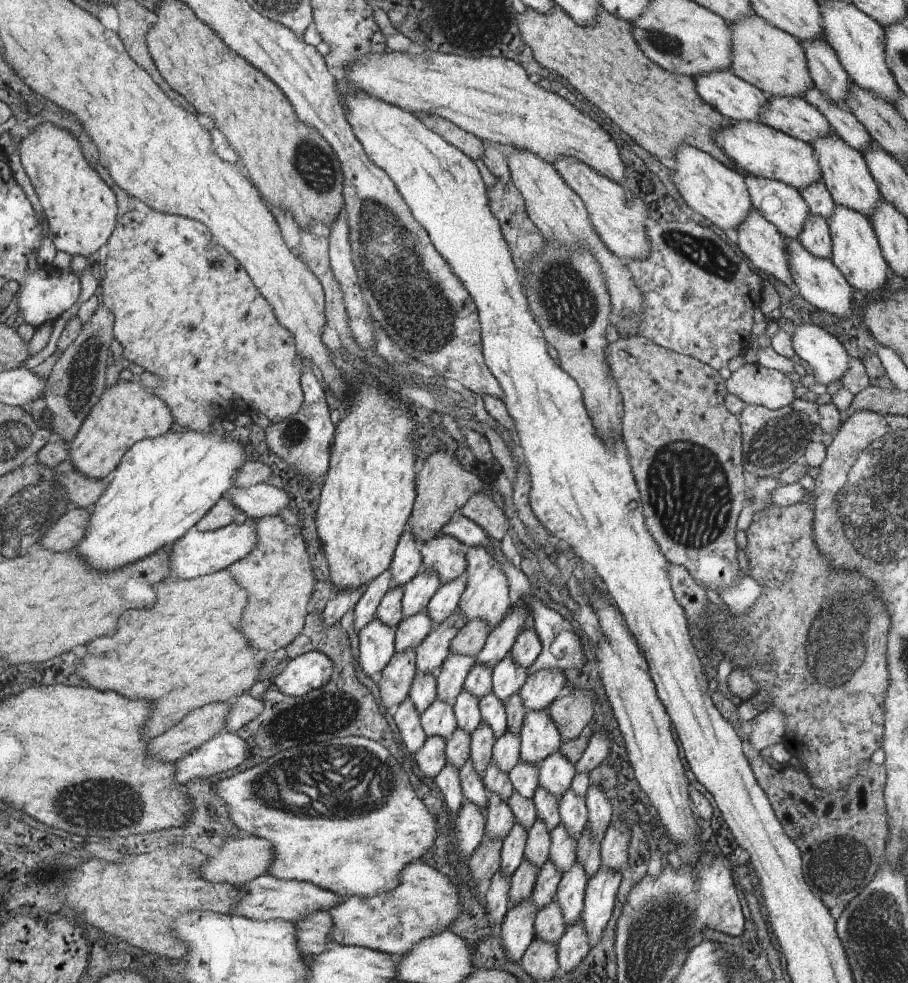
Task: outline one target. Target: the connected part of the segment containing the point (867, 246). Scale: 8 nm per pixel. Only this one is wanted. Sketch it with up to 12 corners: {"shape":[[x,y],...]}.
{"shape":[[834,204],[827,223],[832,261],[856,290],[888,282],[869,219]]}

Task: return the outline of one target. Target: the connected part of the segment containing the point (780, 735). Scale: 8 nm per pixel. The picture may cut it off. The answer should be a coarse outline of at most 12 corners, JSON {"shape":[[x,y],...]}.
{"shape":[[769,706],[753,720],[749,741],[766,753],[783,742],[786,716]]}

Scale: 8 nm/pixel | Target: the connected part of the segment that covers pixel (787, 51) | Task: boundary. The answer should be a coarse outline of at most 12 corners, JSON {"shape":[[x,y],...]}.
{"shape":[[757,13],[730,22],[731,70],[772,96],[813,80],[799,40]]}

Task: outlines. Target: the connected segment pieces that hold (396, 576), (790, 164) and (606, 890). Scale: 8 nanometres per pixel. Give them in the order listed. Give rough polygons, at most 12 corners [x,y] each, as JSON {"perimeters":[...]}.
{"perimeters":[[[404,532],[389,568],[405,586],[422,570],[421,543]],[[756,120],[716,144],[746,175],[802,191],[821,180],[812,146]],[[622,873],[589,878],[581,920],[590,947],[612,918]]]}

